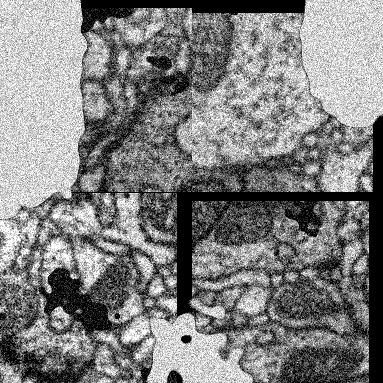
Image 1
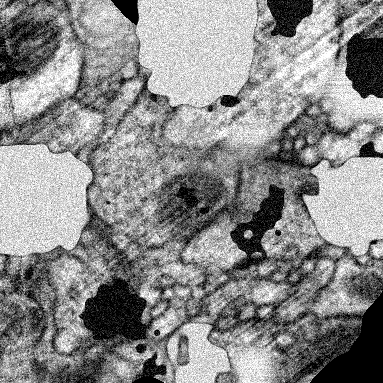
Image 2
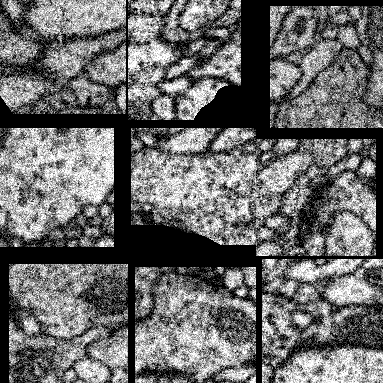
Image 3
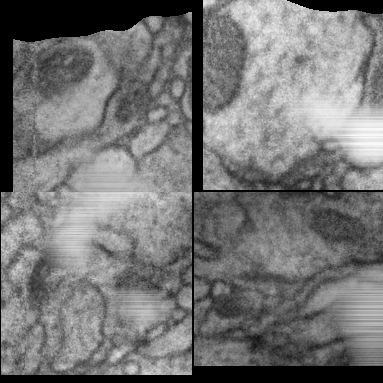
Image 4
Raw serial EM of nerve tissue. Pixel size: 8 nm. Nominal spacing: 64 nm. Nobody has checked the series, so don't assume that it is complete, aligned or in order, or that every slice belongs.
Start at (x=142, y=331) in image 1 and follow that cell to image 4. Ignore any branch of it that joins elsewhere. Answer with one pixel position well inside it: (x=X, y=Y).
(x=179, y=338)

